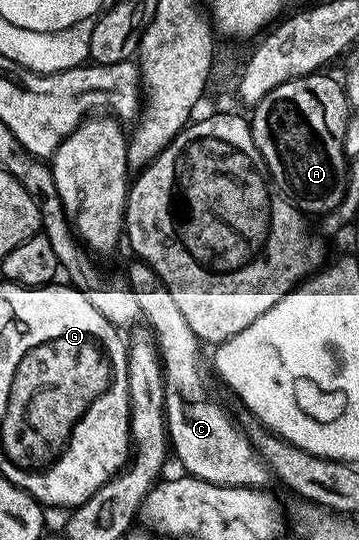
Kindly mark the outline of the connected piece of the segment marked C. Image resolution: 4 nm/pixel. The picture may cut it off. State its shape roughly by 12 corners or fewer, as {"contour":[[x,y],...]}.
{"contour":[[146,261],[125,284],[153,333],[169,444],[189,476],[270,469],[210,394],[198,336]]}

